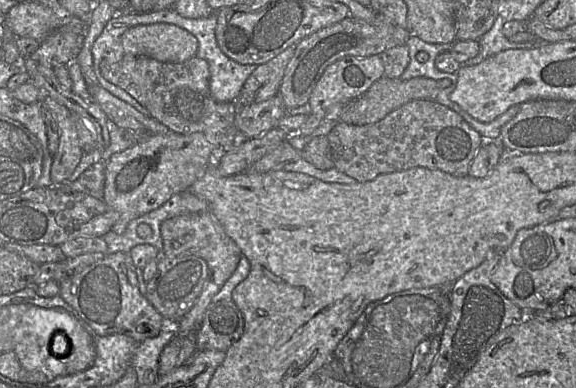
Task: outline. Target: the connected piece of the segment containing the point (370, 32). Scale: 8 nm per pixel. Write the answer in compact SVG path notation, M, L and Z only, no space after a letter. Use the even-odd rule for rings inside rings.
M347 16L343 20L321 28L306 36L296 44L295 52L288 63L278 91L287 112L309 101L310 95L323 74L333 62L345 57L367 57L380 55L387 49L406 44L411 32L394 22L373 24L361 19Z

